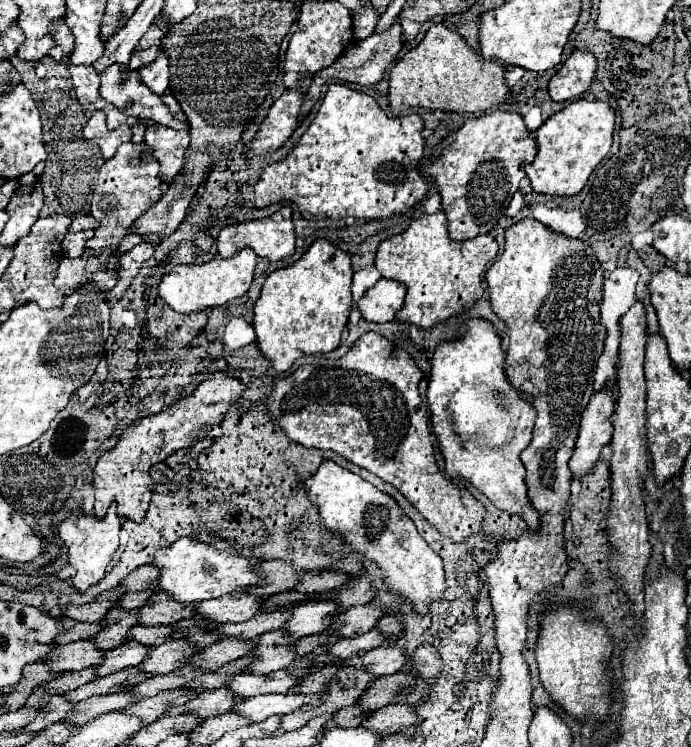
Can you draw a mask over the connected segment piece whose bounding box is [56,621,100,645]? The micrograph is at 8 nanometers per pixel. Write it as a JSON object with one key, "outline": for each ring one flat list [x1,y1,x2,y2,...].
{"outline":[[72,623,68,627,68,631,64,635,60,635,56,641,58,643,72,643,72,641,80,641,80,639,90,639,96,633,100,633,100,623]]}

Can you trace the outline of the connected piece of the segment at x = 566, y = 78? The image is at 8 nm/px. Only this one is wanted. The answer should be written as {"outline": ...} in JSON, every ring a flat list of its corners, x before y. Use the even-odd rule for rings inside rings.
{"outline":[[574,51,558,73,550,79,548,91,552,101,568,101,580,97,592,83,596,71,596,59,588,51]]}

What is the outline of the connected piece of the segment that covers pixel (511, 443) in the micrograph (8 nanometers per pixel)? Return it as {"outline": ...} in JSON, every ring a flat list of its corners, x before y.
{"outline":[[468,319,466,335,462,339,438,345,432,357,432,373,430,373,430,385,428,385,432,429,438,437,438,443,446,461,446,473,450,477,454,479,456,475,464,477,498,509,516,513,528,523,528,527,536,527,540,517,534,511,534,507,528,503,526,483,524,483,526,469,524,469,524,463,520,461,520,453,532,441,536,411,528,401,520,397,520,393,516,393,508,377,504,375,504,367,502,367,504,357,506,357,506,351,504,351,502,339,496,335,496,329,492,327,492,323,484,319]]}

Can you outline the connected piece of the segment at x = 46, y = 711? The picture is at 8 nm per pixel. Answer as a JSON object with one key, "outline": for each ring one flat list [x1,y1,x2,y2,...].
{"outline":[[64,695,52,697,50,703,48,703,46,707,40,709,38,717,26,727,26,731,42,731,44,727,48,727,48,725,52,725,52,723,58,723,58,721,66,719,68,713,72,711,72,707,74,707,74,703,72,703,68,697,64,697]]}

